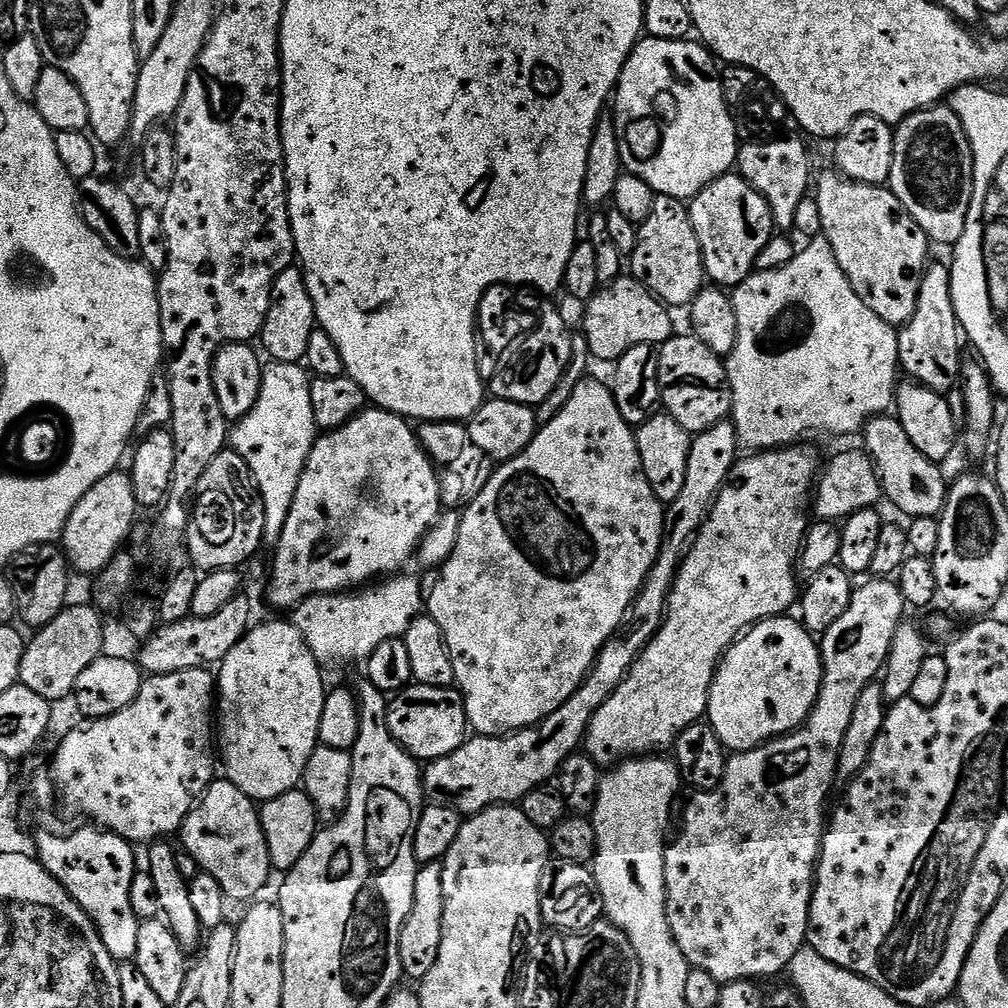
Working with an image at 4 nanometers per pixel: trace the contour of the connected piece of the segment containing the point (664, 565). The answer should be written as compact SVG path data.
M731 419L718 422L705 432L692 436L690 458L686 462L686 486L682 486L678 498L674 498L674 502L664 510L665 533L664 541L660 544L660 553L656 555L656 561L652 563L652 569L648 571L648 578L640 587L640 593L626 610L624 623L615 636L604 643L596 656L595 664L578 691L537 727L522 728L519 732L509 732L507 736L476 734L465 739L464 744L458 746L458 750L431 761L422 772L424 794L431 803L446 806L459 812L464 818L476 816L496 804L515 805L524 800L526 794L530 794L548 782L551 776L553 779L559 773L566 757L572 756L583 745L588 724L602 706L602 702L606 702L606 698L610 698L610 694L618 690L630 666L664 624L668 594L676 580L676 571L680 569L680 562L684 559L692 537L708 517L721 488L729 483L732 468L738 459L736 451L741 451L741 448L736 426Z

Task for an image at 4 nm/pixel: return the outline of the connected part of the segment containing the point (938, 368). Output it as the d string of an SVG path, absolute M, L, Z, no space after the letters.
M929 263L924 270L922 286L918 294L918 306L914 314L908 319L898 332L900 338L900 366L906 373L909 372L915 383L926 386L930 390L941 394L951 393L951 388L961 383L962 380L962 359L960 360L960 340L962 344L962 329L956 320L956 311L952 301L952 274L947 263Z

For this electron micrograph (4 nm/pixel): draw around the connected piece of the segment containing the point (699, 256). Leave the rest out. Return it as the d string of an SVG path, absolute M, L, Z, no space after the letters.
M657 195L654 210L638 228L638 242L632 251L631 275L637 282L644 284L669 309L687 309L692 300L705 287L706 273L704 255L694 234L694 226L688 217L689 205L683 200Z

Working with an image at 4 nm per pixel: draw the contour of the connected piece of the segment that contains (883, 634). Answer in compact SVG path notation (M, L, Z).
M868 578L861 588L859 585L853 591L852 601L846 614L842 614L842 618L838 618L838 622L834 622L834 626L830 626L830 630L826 630L819 641L820 660L824 663L824 673L822 674L820 693L808 719L792 732L759 744L749 752L737 752L729 755L728 765L719 786L712 792L696 792L693 795L693 800L684 808L684 825L680 828L680 837L673 844L671 841L664 850L668 921L670 922L670 930L678 942L678 950L682 950L689 965L692 968L706 970L706 974L710 974L710 978L720 981L721 985L729 984L735 980L760 982L763 981L763 976L776 976L779 972L783 973L787 969L788 963L794 958L794 954L798 954L798 950L805 947L808 939L808 915L812 905L814 877L820 858L820 846L826 831L824 807L828 804L832 783L837 783L838 780L836 767L838 766L838 754L842 750L842 738L846 738L846 729L850 726L850 714L854 714L854 702L858 702L858 694L862 694L862 690L881 675L884 665L888 662L888 651L894 642L894 634L905 619L904 611L906 611L904 595L901 594L899 583L895 579Z

